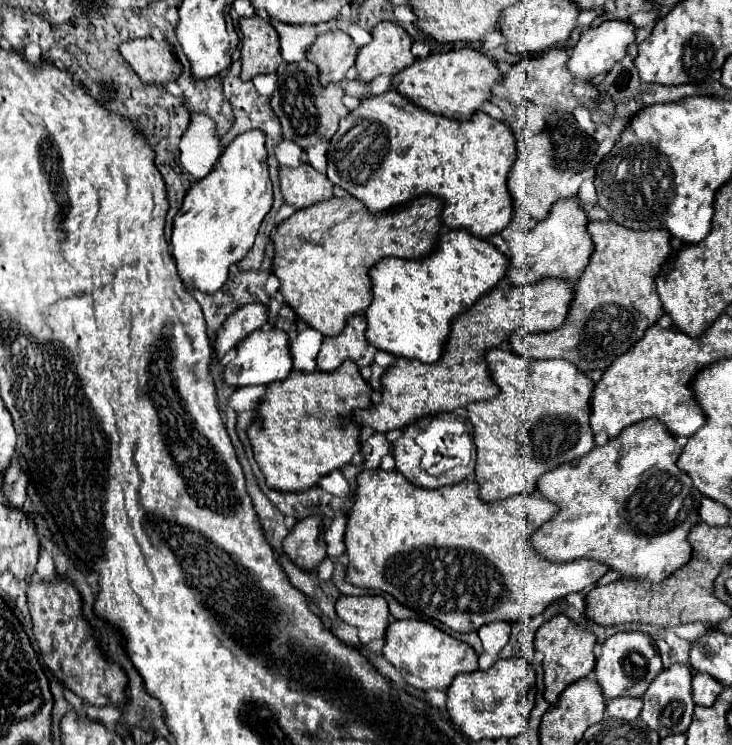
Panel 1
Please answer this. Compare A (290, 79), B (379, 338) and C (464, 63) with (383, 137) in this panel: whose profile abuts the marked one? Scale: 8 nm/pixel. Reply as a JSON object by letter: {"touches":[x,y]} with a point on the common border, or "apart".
{"A":{"touches":[338,126]},"B":{"touches":[468,231]},"C":{"touches":[433,111]}}

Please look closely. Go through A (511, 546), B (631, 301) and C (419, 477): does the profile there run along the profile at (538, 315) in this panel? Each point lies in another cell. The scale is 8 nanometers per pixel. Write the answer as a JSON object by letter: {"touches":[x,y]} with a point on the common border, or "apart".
{"A":"apart","B":{"touches":[552,329]},"C":{"touches":[413,422]}}

